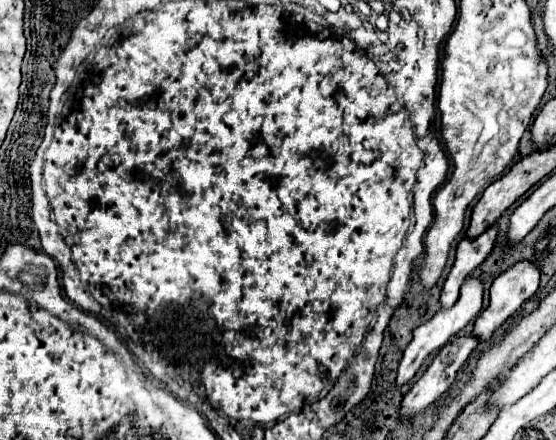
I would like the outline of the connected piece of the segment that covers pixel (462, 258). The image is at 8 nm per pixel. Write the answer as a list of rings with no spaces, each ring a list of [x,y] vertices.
[[[494,224],[492,228],[488,228],[484,234],[480,234],[476,240],[468,240],[464,238],[458,248],[456,248],[456,262],[444,282],[444,288],[440,292],[440,306],[448,308],[456,304],[458,292],[462,282],[468,278],[468,274],[480,266],[484,262],[484,258],[490,254],[494,240],[498,234],[498,224]]]

